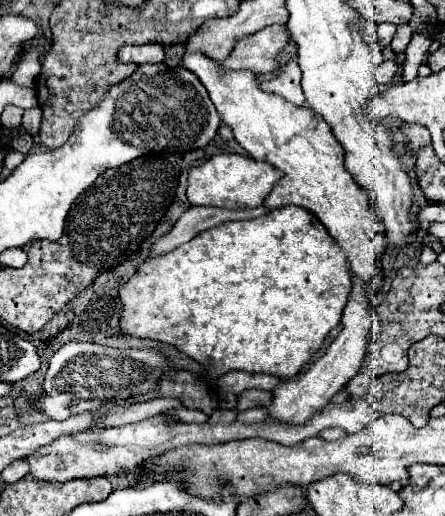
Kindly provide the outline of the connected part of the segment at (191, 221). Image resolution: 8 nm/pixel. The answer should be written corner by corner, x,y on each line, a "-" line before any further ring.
264,205
254,207
254,209
218,209
218,207
190,207
172,227
170,233
166,233
162,239
158,239
152,247
150,257
154,255
164,255
172,249
176,249
178,245
190,241
192,237
196,237
200,231
212,229
220,223
226,221
246,221
246,219
256,219
260,215
266,215
268,209

